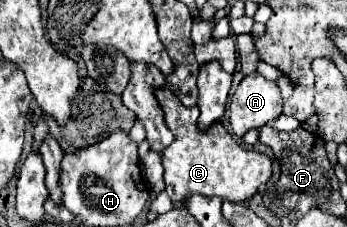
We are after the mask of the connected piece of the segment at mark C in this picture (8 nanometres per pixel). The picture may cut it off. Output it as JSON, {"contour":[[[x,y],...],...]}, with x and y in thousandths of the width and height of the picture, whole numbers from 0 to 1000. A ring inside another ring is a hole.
{"contour":[[[458,388],[447,423],[476,493],[476,537],[504,599],[504,626],[470,670],[481,811],[476,846],[504,907],[527,899],[533,872],[556,855],[579,855],[597,872],[631,863],[660,890],[706,890],[741,846],[752,811],[781,784],[781,705],[752,670],[706,661],[695,634],[683,634],[637,537],[620,537],[597,581],[579,581],[568,559],[568,467],[533,476],[504,432],[504,414],[493,414],[487,388]]]}

